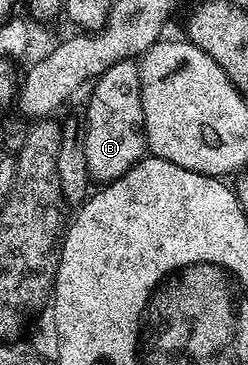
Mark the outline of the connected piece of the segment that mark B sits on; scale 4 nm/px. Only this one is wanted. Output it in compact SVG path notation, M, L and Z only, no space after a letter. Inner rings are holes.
M130 59L107 67L105 74L92 82L88 93L89 106L86 107L85 113L83 112L85 142L87 143L87 167L89 168L90 178L97 180L98 177L101 183L108 183L114 181L117 177L125 176L125 172L138 165L147 153L140 64L136 60Z

